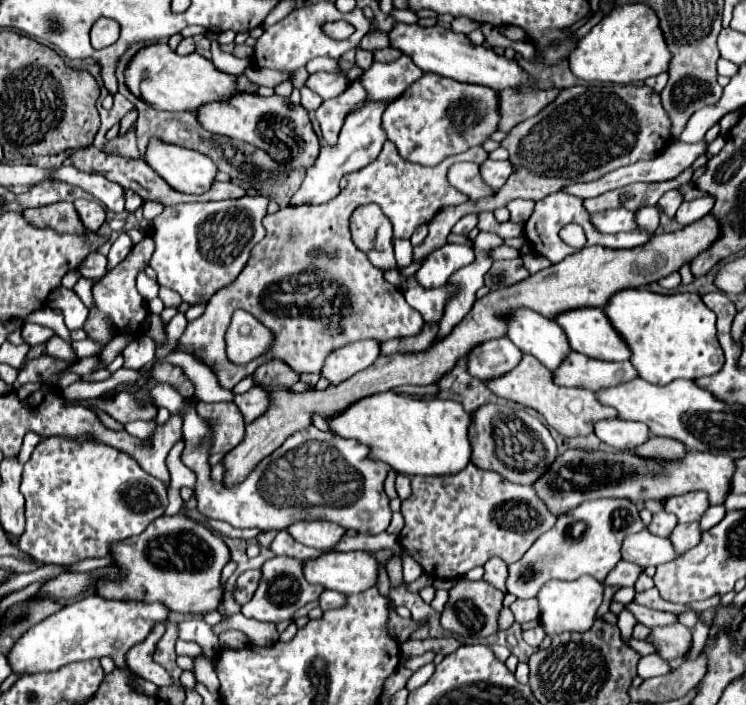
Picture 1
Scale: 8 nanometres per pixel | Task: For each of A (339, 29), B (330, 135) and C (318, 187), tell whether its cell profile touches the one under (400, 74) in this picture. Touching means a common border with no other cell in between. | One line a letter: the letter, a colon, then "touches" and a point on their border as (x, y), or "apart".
A: apart
B: touches (364, 87)
C: touches (374, 101)

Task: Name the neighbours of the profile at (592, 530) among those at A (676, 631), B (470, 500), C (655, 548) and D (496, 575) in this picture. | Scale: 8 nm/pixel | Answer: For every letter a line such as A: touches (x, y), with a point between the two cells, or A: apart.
A: apart
B: touches (533, 542)
C: touches (625, 537)
D: touches (506, 579)

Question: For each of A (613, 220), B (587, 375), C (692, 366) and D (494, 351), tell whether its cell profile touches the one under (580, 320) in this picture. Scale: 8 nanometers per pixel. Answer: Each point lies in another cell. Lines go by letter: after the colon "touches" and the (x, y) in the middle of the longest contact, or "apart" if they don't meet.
A: apart
B: touches (598, 358)
C: touches (618, 332)
D: apart

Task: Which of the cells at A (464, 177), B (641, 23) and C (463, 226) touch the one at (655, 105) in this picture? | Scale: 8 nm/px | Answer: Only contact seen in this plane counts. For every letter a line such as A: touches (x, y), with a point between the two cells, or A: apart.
A: touches (481, 197)
B: touches (608, 82)
C: touches (461, 217)

